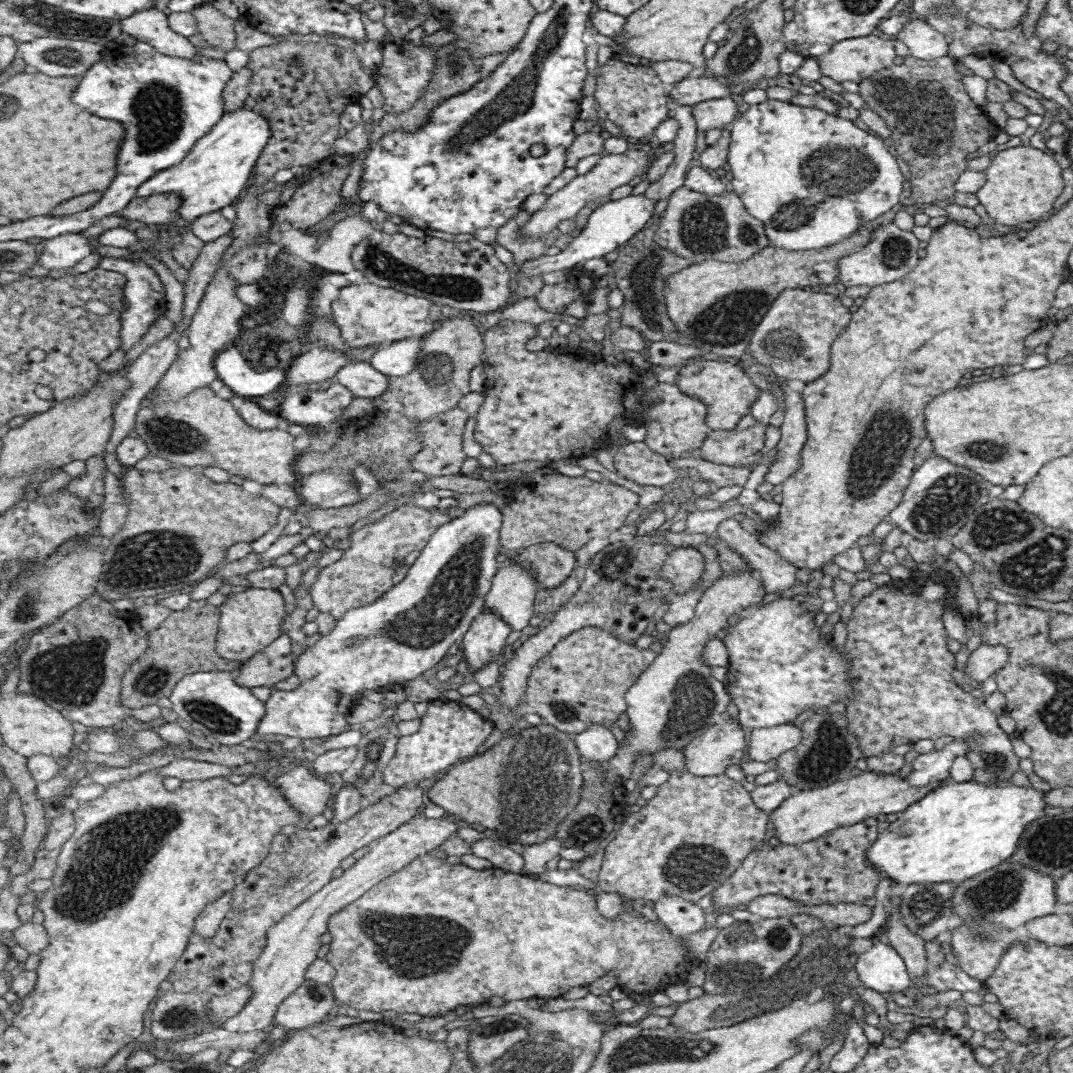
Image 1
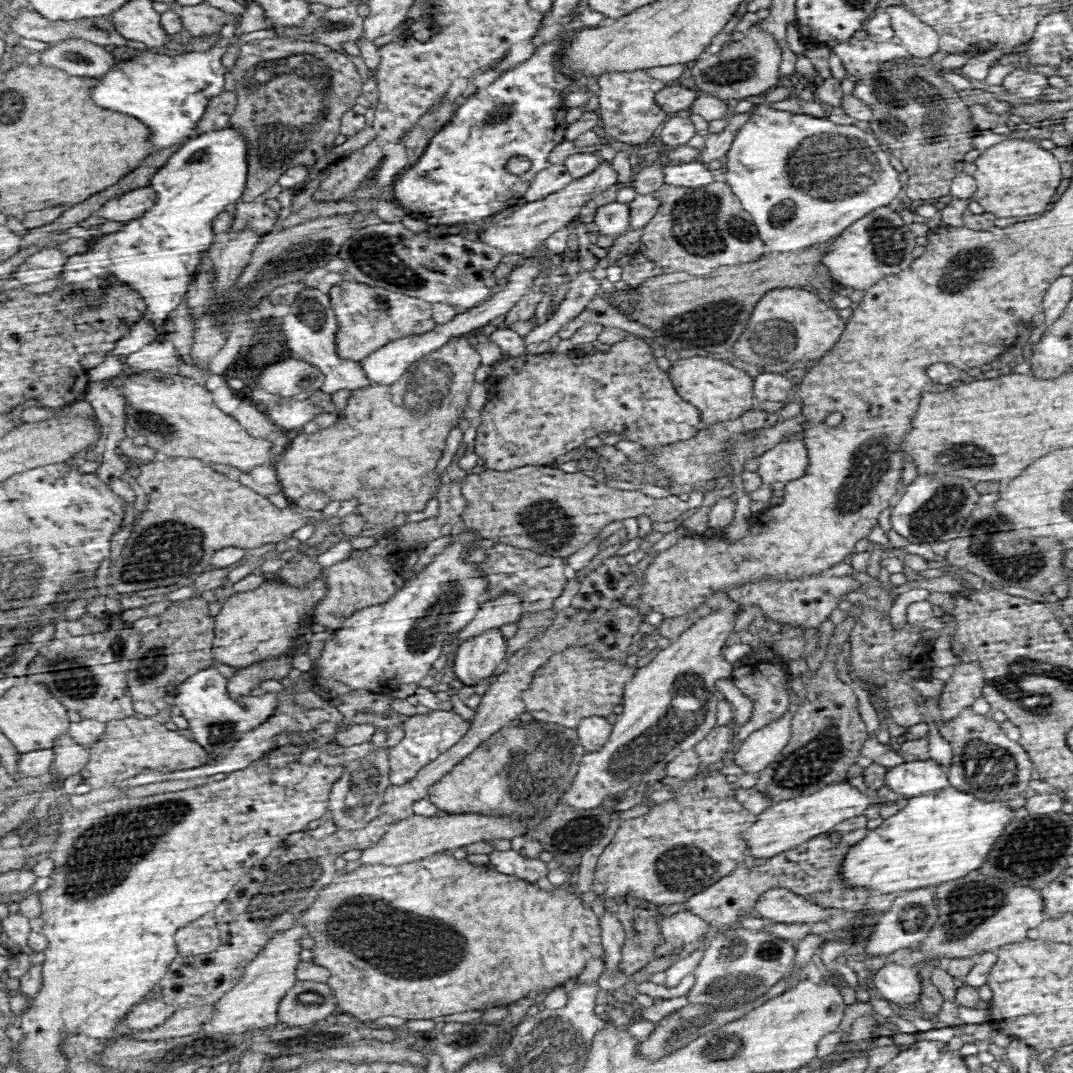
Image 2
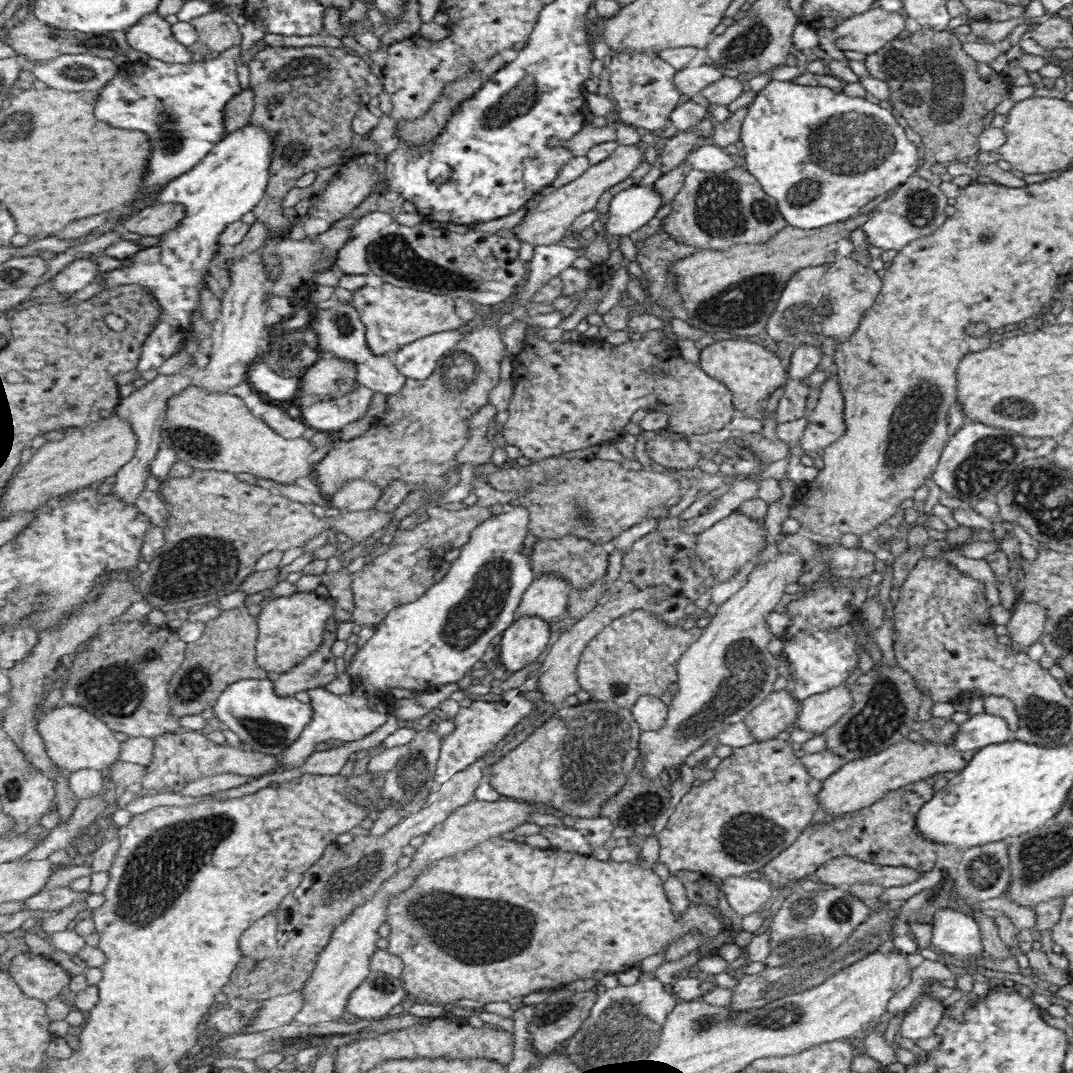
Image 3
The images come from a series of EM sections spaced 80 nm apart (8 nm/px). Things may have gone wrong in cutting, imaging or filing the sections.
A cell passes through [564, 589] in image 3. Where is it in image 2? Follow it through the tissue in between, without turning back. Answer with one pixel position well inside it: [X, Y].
[507, 609]

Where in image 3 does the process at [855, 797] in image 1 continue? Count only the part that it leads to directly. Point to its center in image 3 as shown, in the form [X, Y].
[857, 784]

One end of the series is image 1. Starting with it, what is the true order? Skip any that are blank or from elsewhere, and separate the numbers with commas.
1, 3, 2

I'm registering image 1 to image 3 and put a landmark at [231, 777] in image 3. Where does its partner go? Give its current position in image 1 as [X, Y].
[183, 768]

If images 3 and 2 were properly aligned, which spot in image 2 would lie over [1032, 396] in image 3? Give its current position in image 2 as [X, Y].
[993, 442]

